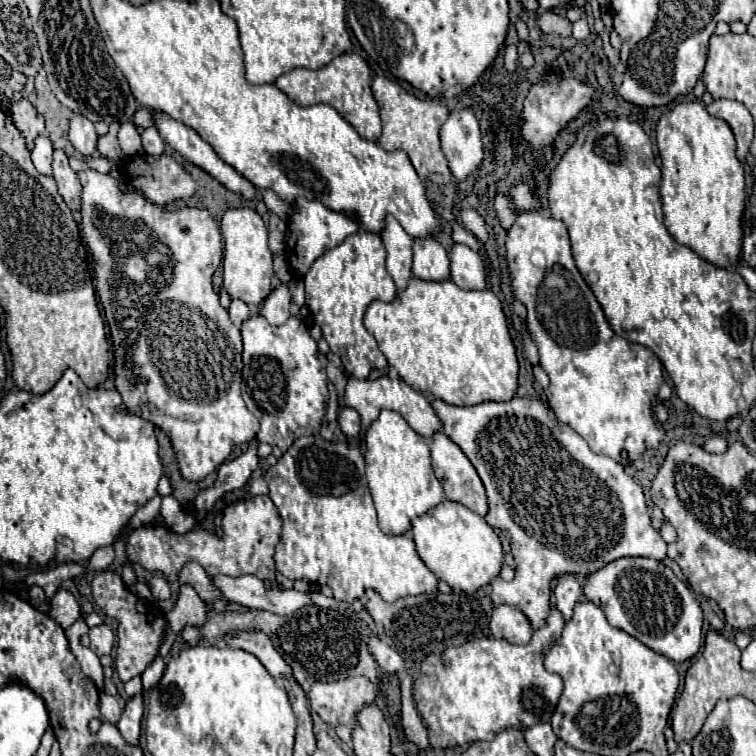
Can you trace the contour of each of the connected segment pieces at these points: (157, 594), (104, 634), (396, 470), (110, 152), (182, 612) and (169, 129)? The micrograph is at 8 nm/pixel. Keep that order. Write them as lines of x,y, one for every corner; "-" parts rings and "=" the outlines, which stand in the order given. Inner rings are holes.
154,576
154,578
148,582
148,586
150,586
150,592
152,592
152,596
154,596
156,600
168,600
170,594
172,594
168,582
166,582
164,578
160,578
160,576
=
100,624
96,628
90,628
90,634
88,636
90,636
90,650
96,656
104,656
104,654
110,654
112,652
114,634
112,634
112,630
106,624
=
382,410
364,436
366,478
378,512
378,524
384,534
396,536
410,530
410,520
444,500
444,490
430,464
430,448
424,436
418,436
406,420
392,410
=
112,122
112,124
110,124
110,132
108,132
106,136
100,136
100,138
98,138
98,152
100,152
104,158
120,160
120,146
118,146
118,140
116,140
118,128
120,128
120,124
118,124
118,122
=
180,584
179,594
173,609
165,615
167,629
158,655
165,657
177,636
186,626
202,626
206,622
206,604
196,596
190,584
=
154,112
152,118
154,118
154,126
158,128
160,136
162,136
162,138
164,138
164,140
166,140
166,142
168,142
180,156
184,156
188,162
200,166
202,170
206,170
212,178
216,178
216,180
218,180
220,184
224,184
228,190
238,192
242,198
246,198
246,200
254,200
254,198
256,198
256,188
250,184
250,180
246,180
244,176
240,176
230,164
226,164
224,160
220,160
220,156
212,150
212,146
210,146
208,142
204,142
192,128
184,126
182,122
172,120
170,116
166,116
166,114
162,114
162,112

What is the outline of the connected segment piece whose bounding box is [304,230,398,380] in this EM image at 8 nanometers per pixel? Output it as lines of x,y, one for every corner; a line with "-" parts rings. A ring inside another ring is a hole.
358,230
340,246
322,254
304,276
306,304
314,322
322,328
322,336
330,350
342,358
346,374
360,380
368,378
372,368
388,366
374,336
362,324
362,316
372,300
390,302
398,292
392,276
386,272
384,260
386,250
380,236
368,230

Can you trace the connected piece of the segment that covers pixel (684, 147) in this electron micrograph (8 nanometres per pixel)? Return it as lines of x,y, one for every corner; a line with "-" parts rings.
698,100
694,102
678,102
666,114
660,116
656,124
656,144
660,150
662,160
662,184
660,184
660,198
664,206
664,224
668,232
684,246
692,248
704,260
730,268
740,258
740,244
742,244
742,228
740,218
744,210
746,190
744,190
744,170
736,158
736,140
732,128
706,112

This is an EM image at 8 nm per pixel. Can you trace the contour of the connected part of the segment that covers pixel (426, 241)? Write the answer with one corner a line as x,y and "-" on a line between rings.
434,236
414,238
412,244
412,274
422,280
448,280
450,278
450,260
442,244

